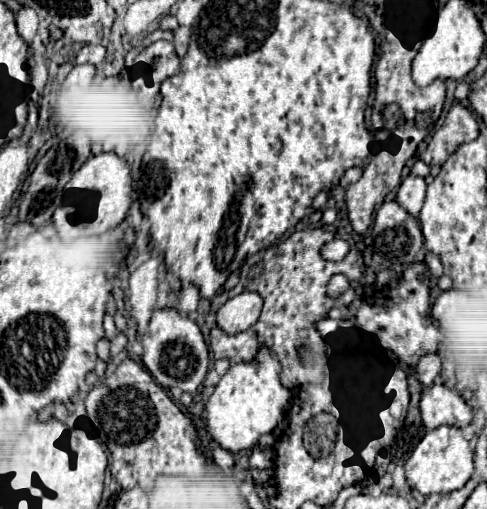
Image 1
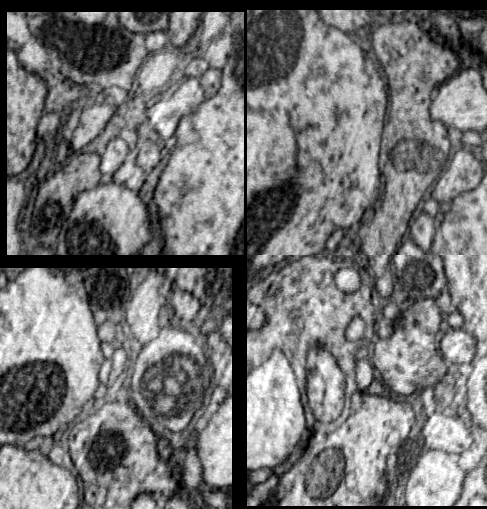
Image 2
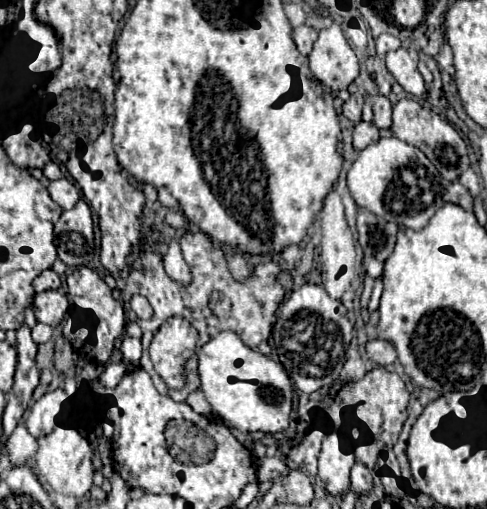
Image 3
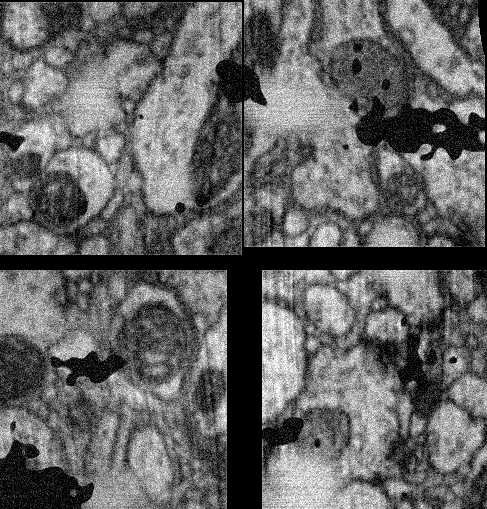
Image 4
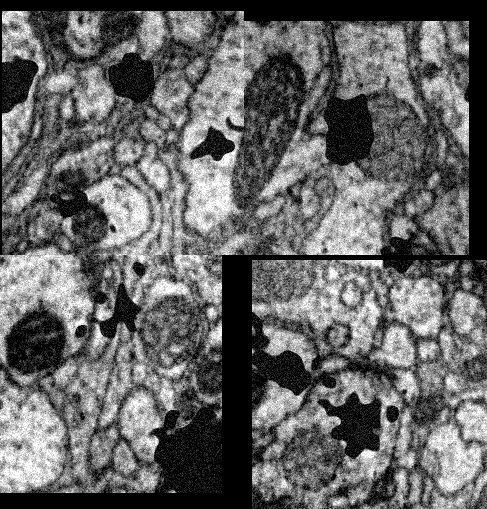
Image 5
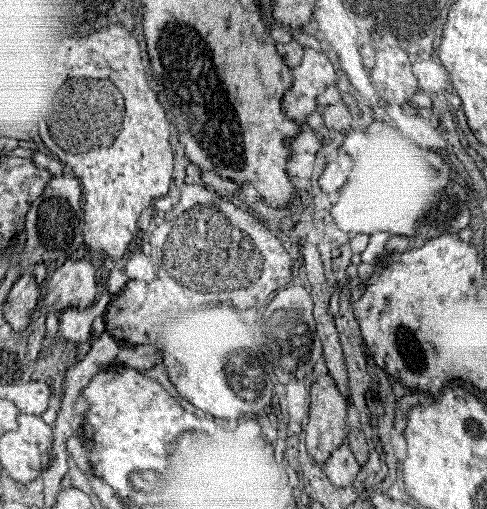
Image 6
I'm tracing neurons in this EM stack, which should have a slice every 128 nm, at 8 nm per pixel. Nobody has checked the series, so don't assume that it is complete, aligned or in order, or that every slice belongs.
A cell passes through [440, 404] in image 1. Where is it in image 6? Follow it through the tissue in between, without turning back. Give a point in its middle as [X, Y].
[0, 417]

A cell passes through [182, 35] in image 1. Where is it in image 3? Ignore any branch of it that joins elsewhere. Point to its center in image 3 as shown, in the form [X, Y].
[303, 36]

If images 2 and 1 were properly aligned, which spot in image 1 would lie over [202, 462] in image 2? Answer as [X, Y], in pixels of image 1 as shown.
[216, 422]

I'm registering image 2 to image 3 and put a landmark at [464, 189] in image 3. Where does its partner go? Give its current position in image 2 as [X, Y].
[38, 248]

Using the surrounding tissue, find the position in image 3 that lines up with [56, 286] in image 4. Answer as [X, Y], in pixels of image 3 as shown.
[391, 269]

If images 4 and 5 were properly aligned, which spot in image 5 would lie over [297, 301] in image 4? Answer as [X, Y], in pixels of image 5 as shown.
[303, 328]

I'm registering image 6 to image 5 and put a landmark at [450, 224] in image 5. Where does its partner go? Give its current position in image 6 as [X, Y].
[30, 184]

